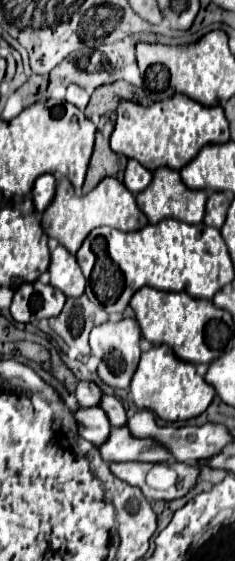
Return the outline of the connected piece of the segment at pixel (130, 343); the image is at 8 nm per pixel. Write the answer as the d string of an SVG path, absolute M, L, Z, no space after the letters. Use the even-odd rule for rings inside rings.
M124 318L118 322L104 322L96 328L92 328L90 332L90 348L92 354L100 360L98 364L98 376L102 378L104 384L112 386L112 388L128 388L130 380L138 368L138 360L140 360L140 328L138 322L134 318Z

